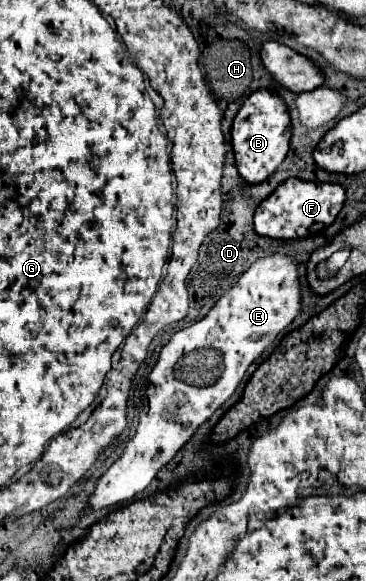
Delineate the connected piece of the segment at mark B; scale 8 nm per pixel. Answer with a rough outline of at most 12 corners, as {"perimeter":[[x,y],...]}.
{"perimeter":[[256,89],[232,125],[236,167],[262,183],[290,149],[280,95]]}

